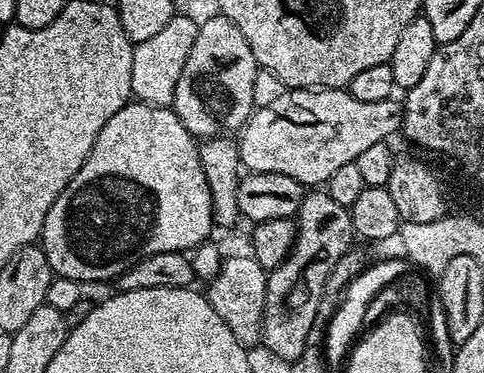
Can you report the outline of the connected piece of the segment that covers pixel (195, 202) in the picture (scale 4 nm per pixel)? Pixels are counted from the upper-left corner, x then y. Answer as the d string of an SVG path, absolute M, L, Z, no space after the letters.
M130 104L123 107L118 114L111 116L111 120L99 132L87 160L75 172L75 176L59 192L55 204L47 212L47 220L43 220L41 237L39 245L41 251L47 256L51 264L54 275L59 278L70 278L76 282L83 281L103 281L108 283L115 280L131 264L143 260L147 256L155 256L155 252L192 252L195 247L200 246L202 242L214 233L213 225L213 205L211 204L211 190L207 188L207 176L203 176L203 164L199 160L199 142L193 135L187 132L187 128L177 119L177 115L172 109L164 106L150 106L148 104Z

